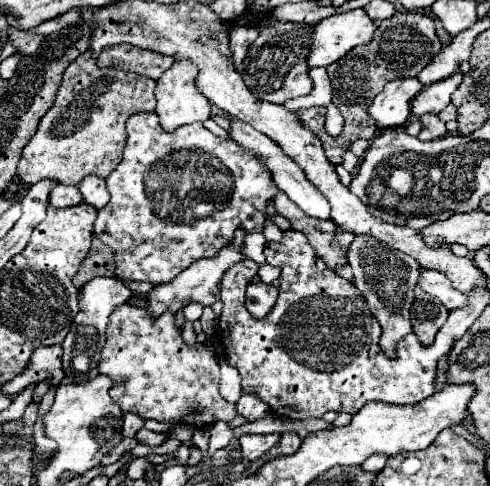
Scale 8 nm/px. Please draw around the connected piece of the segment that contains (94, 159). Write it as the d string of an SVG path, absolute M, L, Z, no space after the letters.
M87 50L66 69L54 105L40 119L34 137L22 149L18 177L24 183L34 185L40 179L52 179L62 185L78 185L86 175L106 179L122 161L128 117L156 109L154 79L117 68L99 69L96 63Z

